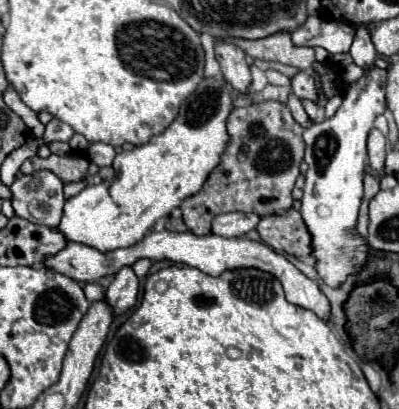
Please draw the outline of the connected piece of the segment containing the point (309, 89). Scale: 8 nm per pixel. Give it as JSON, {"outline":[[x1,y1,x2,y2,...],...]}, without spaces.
{"outline":[[298,71,292,77,292,93,300,99,316,101,316,81,314,81,314,77,306,71]]}

